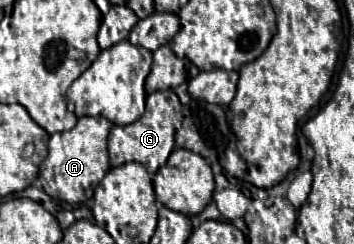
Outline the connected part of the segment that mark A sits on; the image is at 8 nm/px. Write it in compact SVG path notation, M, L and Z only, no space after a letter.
M80 117L76 127L64 133L56 133L48 141L48 157L40 167L42 189L58 201L84 203L94 195L96 185L104 179L110 169L106 139L112 123L106 117Z

